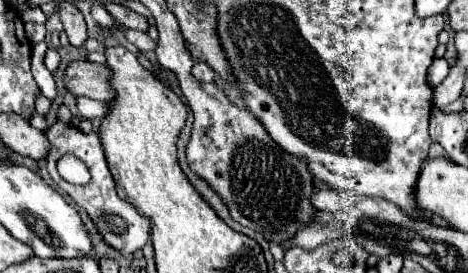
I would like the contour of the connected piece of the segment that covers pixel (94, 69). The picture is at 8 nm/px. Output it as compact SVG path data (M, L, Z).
M73 61L65 69L65 89L75 97L89 97L97 101L111 101L113 93L109 87L109 69L101 63Z

